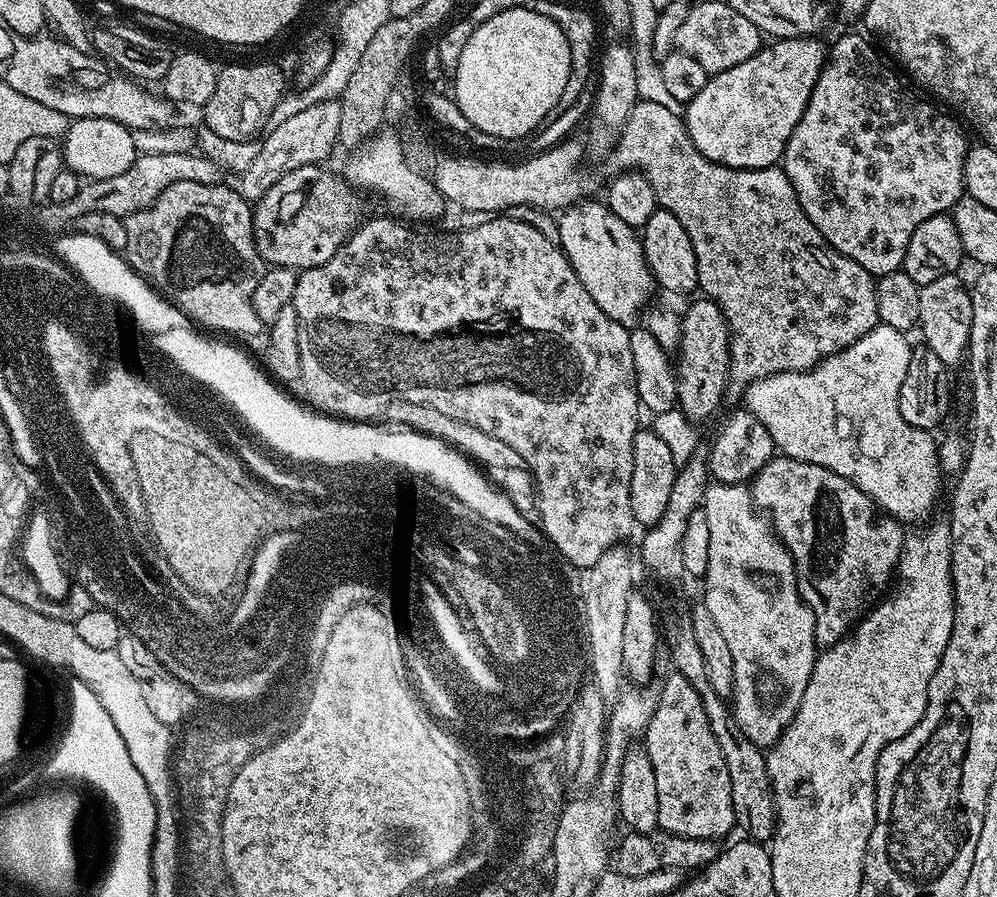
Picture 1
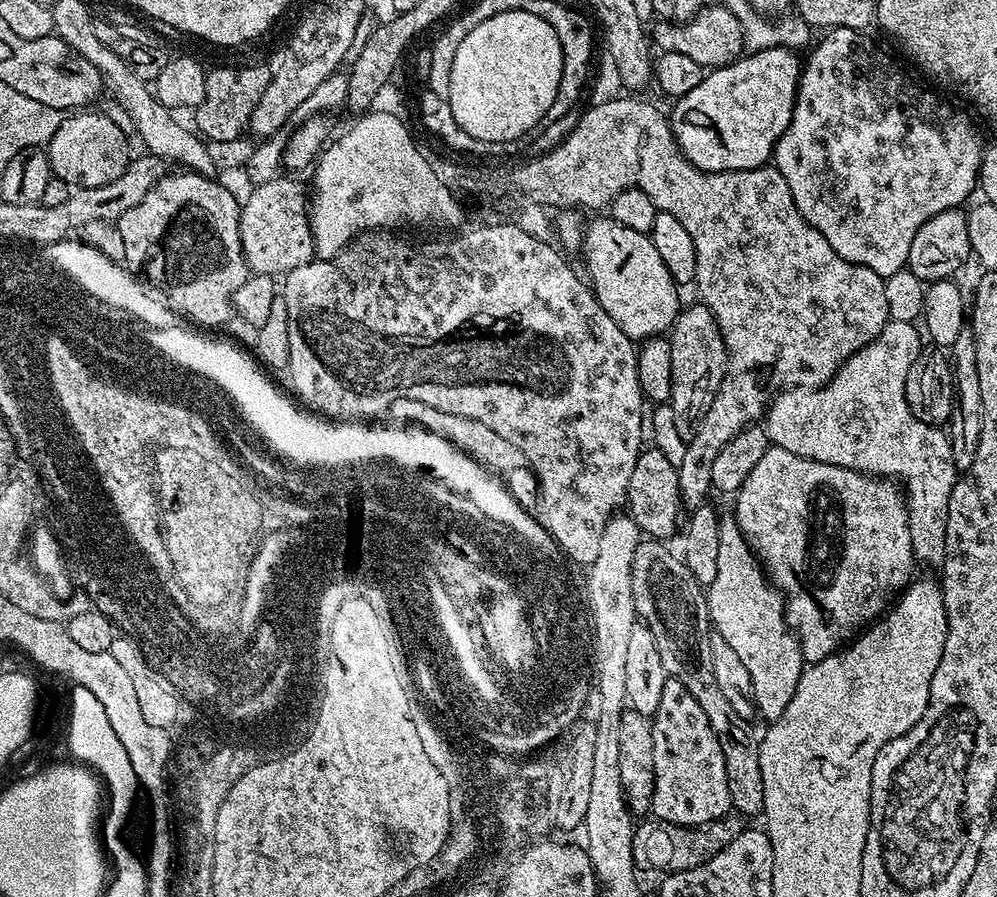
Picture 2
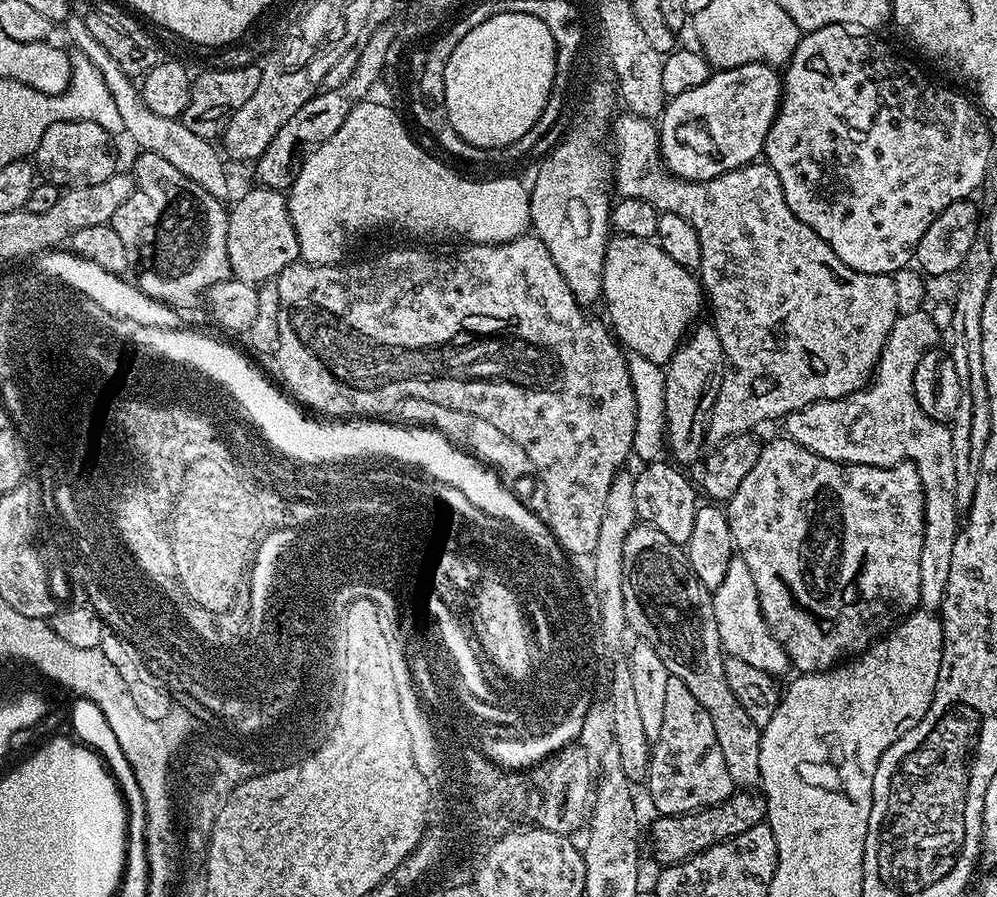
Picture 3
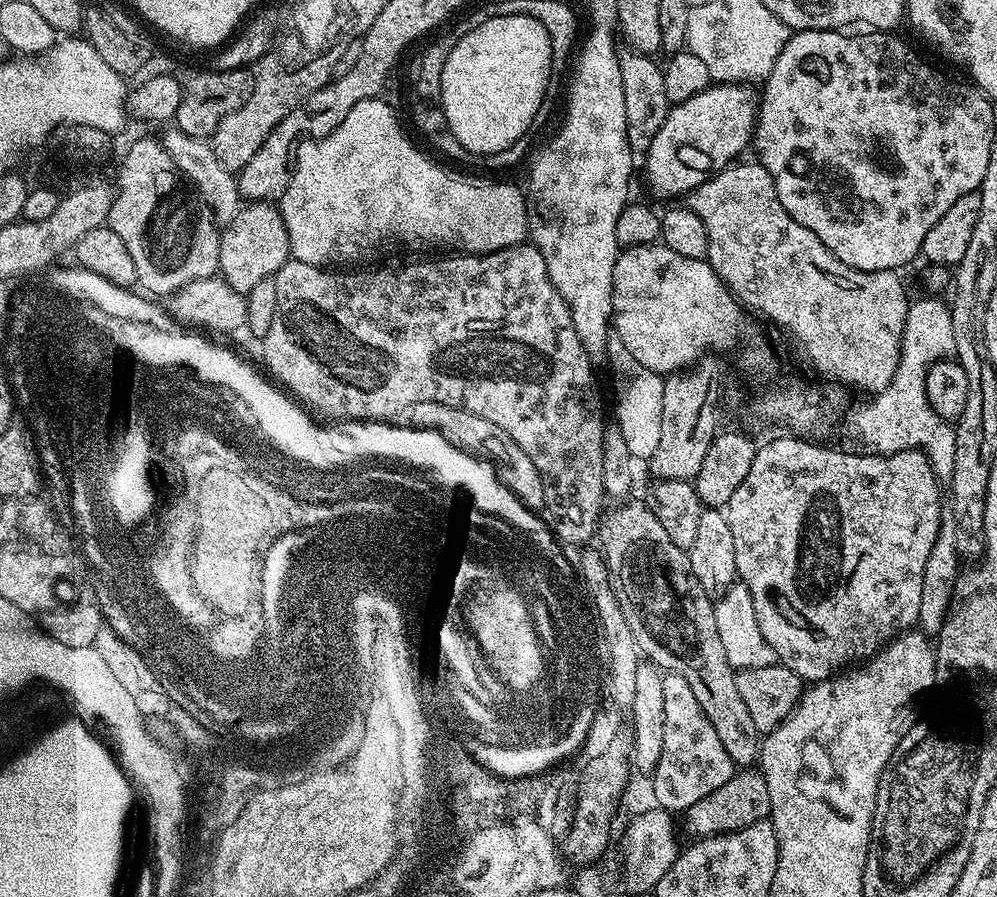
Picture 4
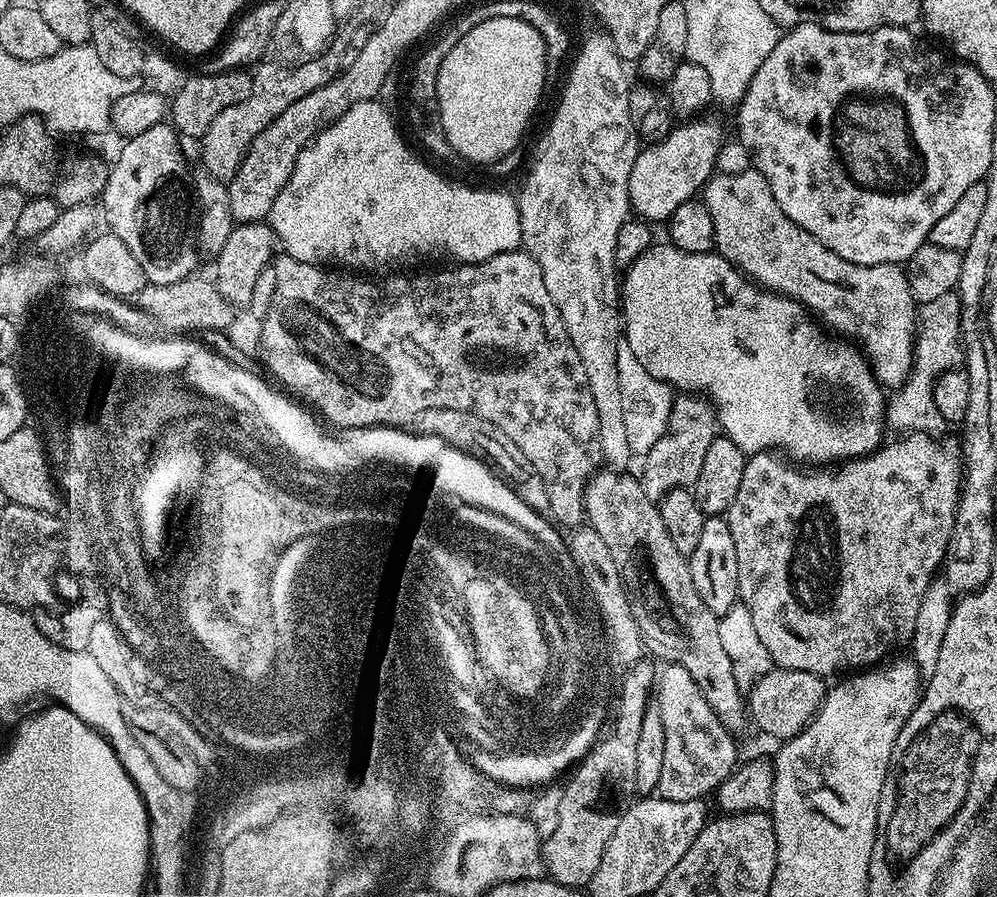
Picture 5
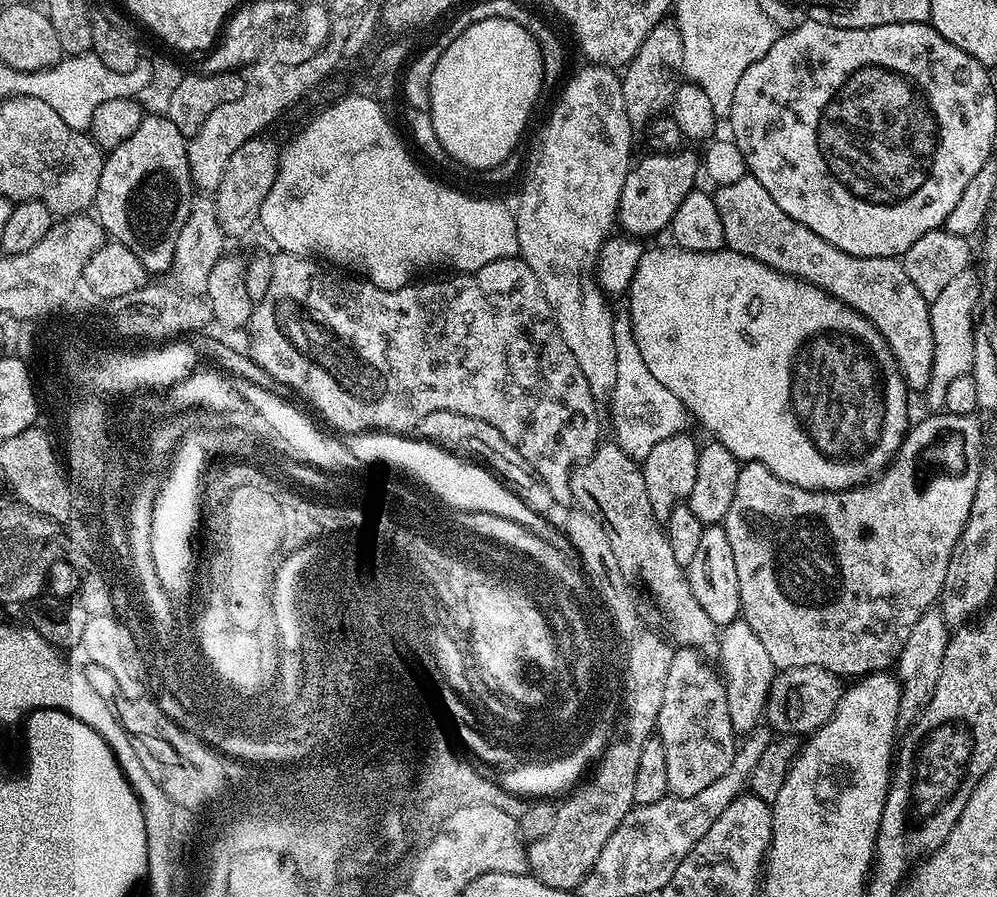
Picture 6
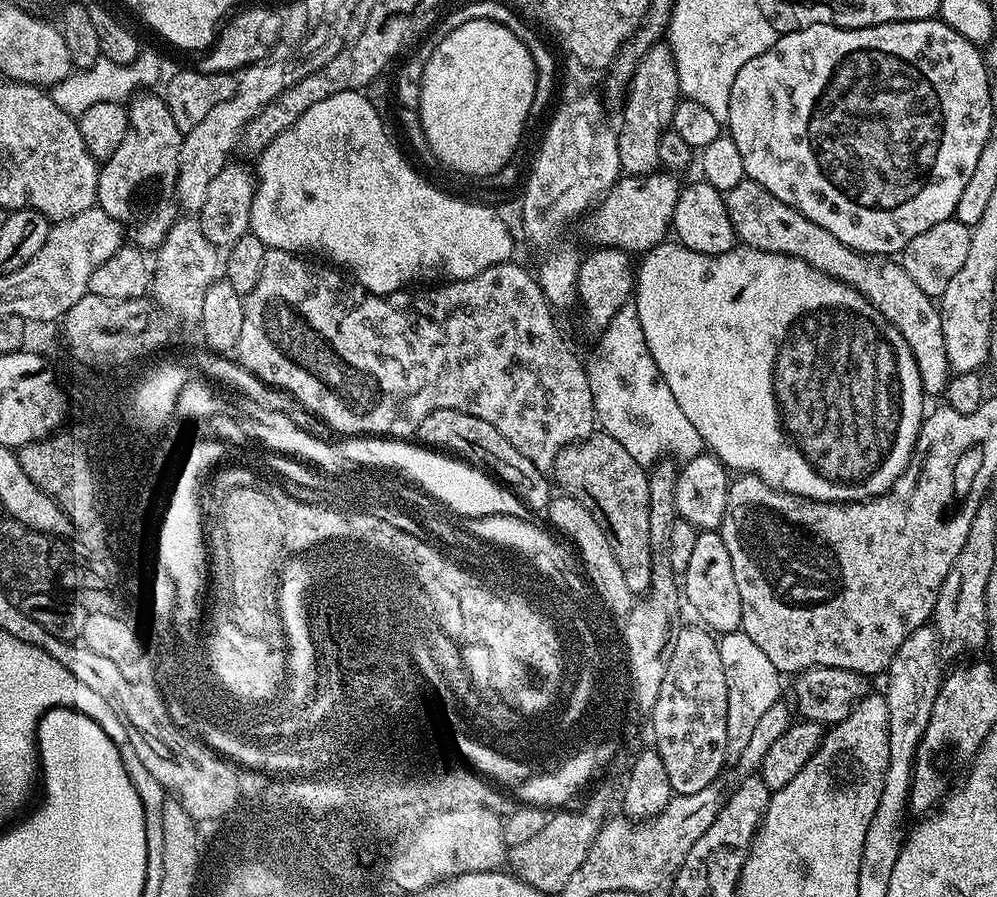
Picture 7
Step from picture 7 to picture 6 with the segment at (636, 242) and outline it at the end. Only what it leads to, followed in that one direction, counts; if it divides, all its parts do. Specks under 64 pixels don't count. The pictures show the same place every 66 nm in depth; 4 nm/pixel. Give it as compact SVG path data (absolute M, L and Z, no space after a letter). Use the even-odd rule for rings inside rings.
M687 150L672 153L652 152L635 161L628 169L626 186L622 186L618 224L627 235L633 238L645 238L660 232L671 225L678 206L682 206L682 198L697 187L696 175L701 175L702 160Z

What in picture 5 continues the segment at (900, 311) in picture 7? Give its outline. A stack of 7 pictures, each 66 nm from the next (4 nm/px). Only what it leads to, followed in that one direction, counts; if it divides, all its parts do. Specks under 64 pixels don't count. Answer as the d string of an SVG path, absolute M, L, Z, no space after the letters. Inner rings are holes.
M753 167L745 172L736 172L733 176L713 175L702 189L702 202L710 214L710 222L714 222L714 248L719 256L729 260L761 289L789 296L791 300L804 305L825 329L836 334L843 333L845 337L858 342L870 361L872 375L885 389L895 390L907 380L912 372L912 356L916 353L918 305L910 290L907 271L901 265L862 266L846 262L846 258L838 258L834 250L822 246L818 238L782 214L782 206L774 202L766 178L762 178L762 174Z

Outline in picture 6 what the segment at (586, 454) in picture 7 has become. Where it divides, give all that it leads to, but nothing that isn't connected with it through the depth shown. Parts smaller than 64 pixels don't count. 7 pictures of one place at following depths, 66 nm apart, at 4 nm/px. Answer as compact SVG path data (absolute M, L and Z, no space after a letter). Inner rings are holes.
M601 443L595 454L583 464L577 464L572 472L572 498L583 511L603 519L618 545L616 557L620 559L620 564L632 566L635 572L640 572L641 585L652 591L652 604L660 619L659 631L677 649L690 648L704 658L719 657L718 625L710 622L706 610L698 606L698 598L694 598L694 590L690 590L685 565L674 558L665 529L654 510L650 510L641 465L626 455L619 444Z

